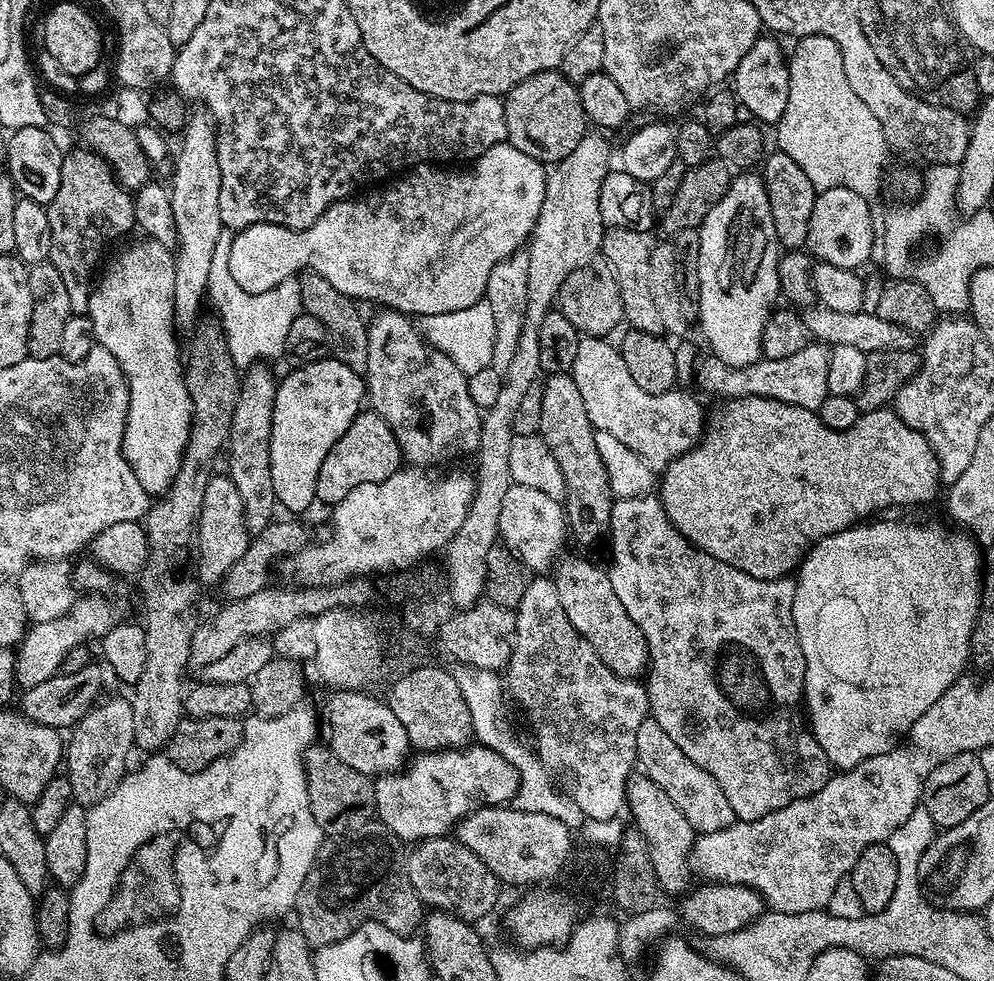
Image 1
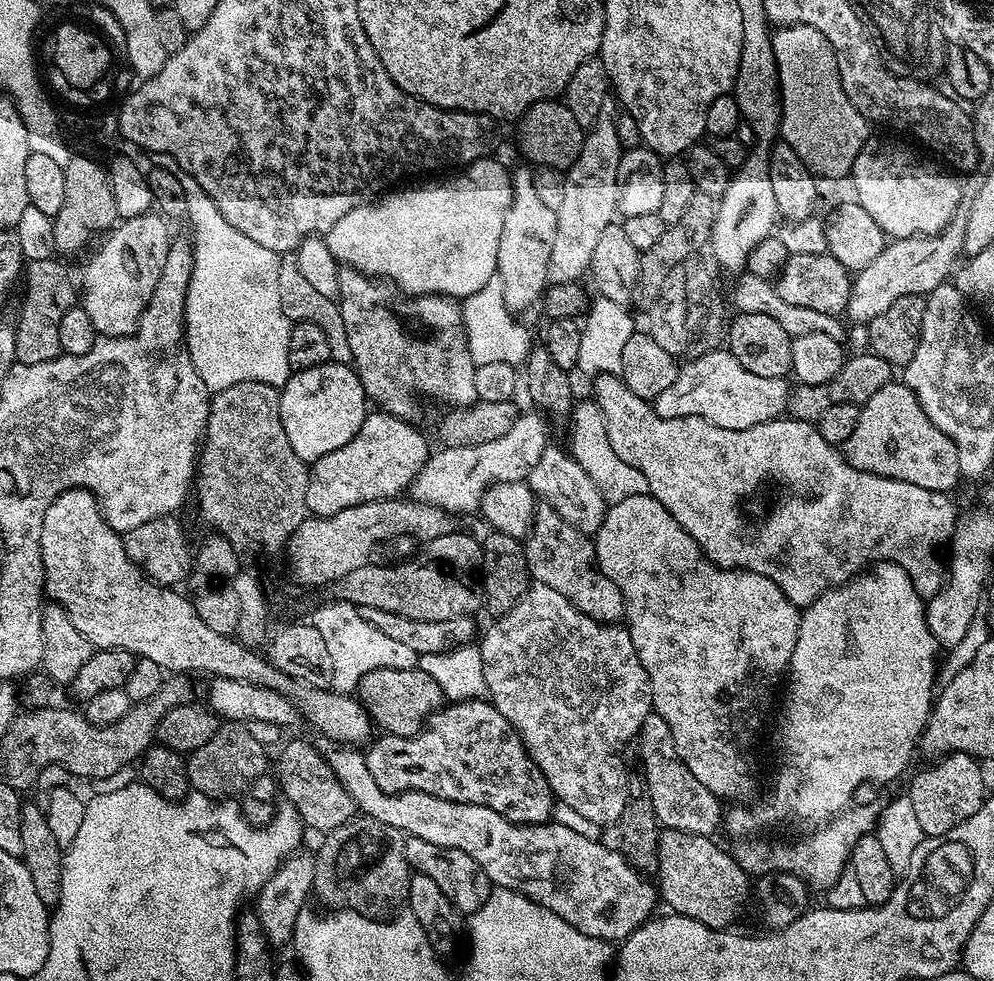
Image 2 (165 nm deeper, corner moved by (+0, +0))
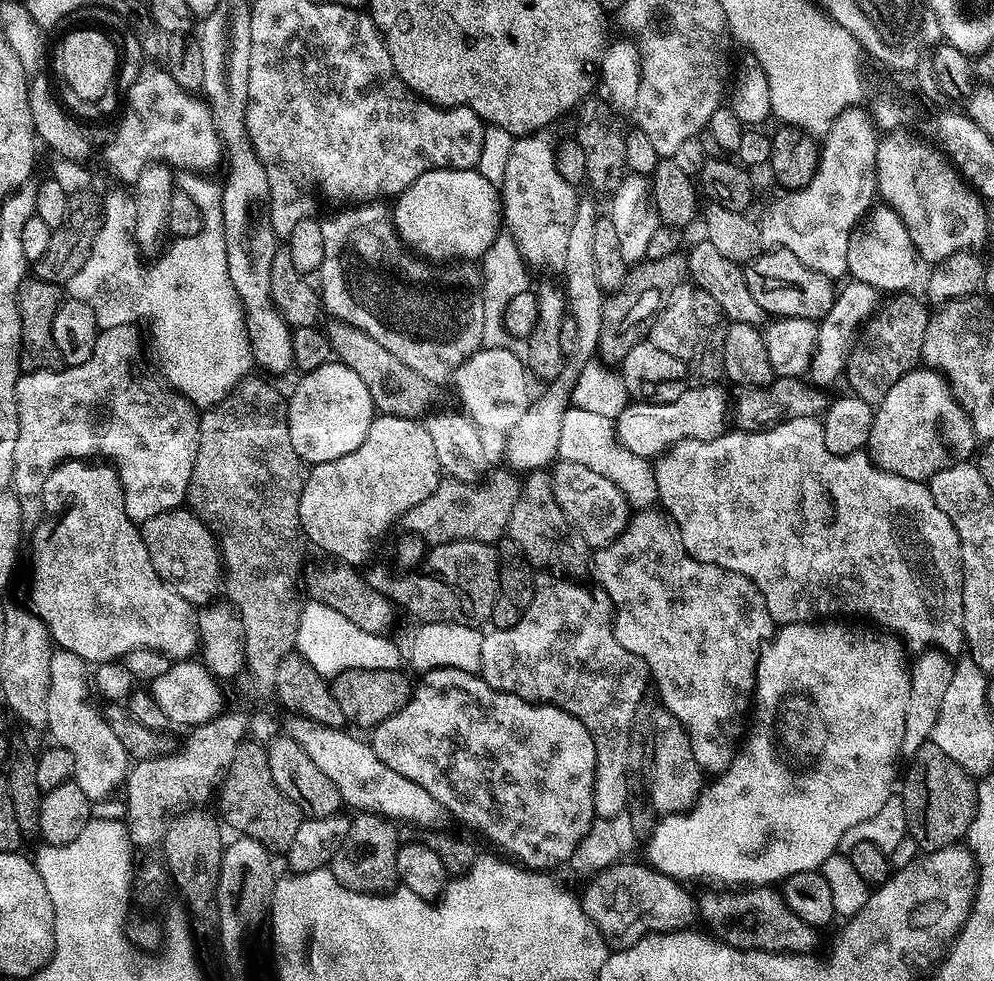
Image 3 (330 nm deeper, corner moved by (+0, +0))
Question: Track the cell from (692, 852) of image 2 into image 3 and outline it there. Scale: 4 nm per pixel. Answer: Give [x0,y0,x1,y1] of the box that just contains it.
[698,886,818,954]

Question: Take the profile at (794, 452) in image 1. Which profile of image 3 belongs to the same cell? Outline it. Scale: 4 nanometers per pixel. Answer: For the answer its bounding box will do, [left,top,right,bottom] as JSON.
[866,366,978,482]

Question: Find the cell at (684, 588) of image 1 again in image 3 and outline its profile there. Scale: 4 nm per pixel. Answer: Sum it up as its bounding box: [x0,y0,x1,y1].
[591,510,774,774]

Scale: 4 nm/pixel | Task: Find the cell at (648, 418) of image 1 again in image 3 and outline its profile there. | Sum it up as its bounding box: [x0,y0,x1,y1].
[655,416,965,658]

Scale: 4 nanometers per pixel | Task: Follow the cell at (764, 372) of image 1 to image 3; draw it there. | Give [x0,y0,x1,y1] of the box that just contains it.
[614,383,726,457]

